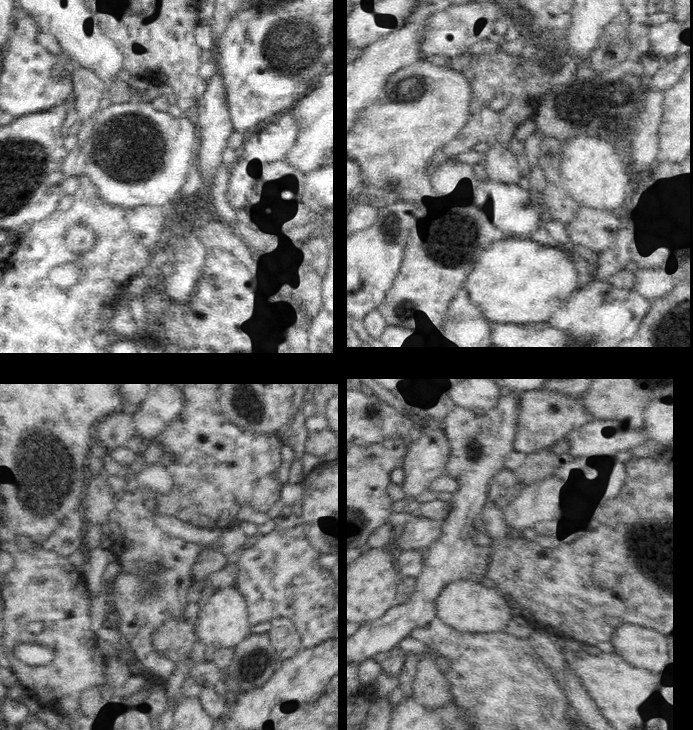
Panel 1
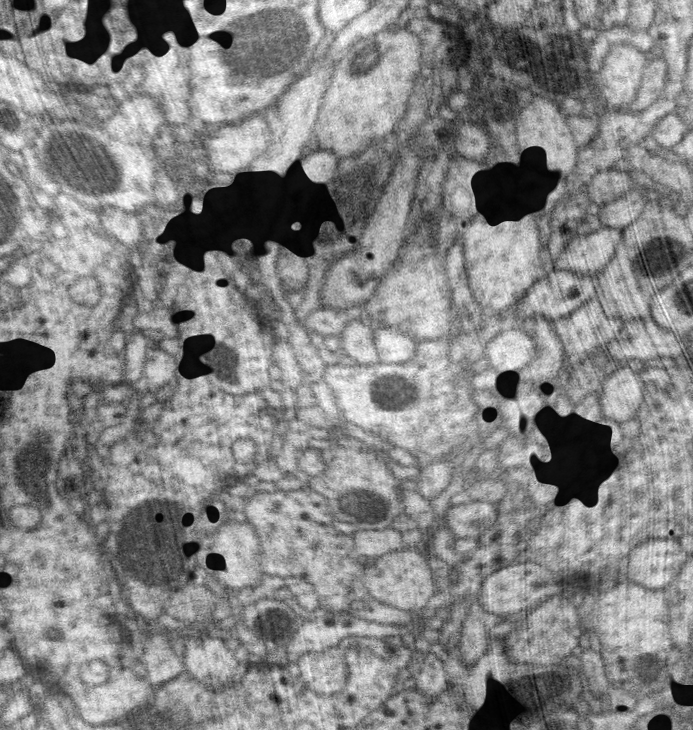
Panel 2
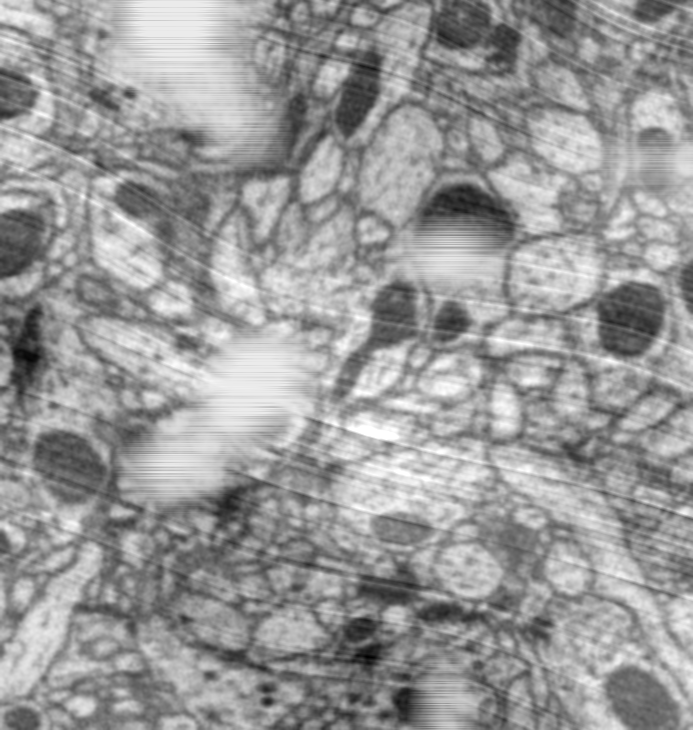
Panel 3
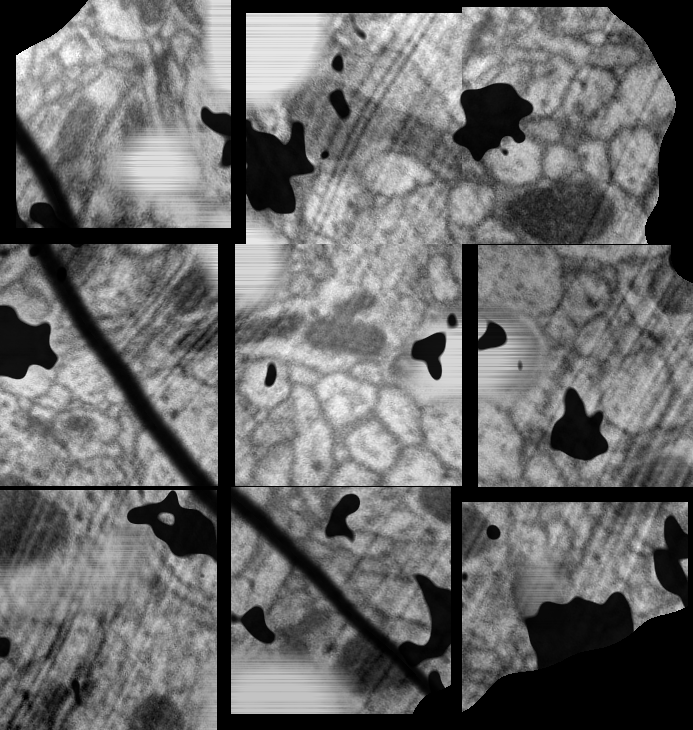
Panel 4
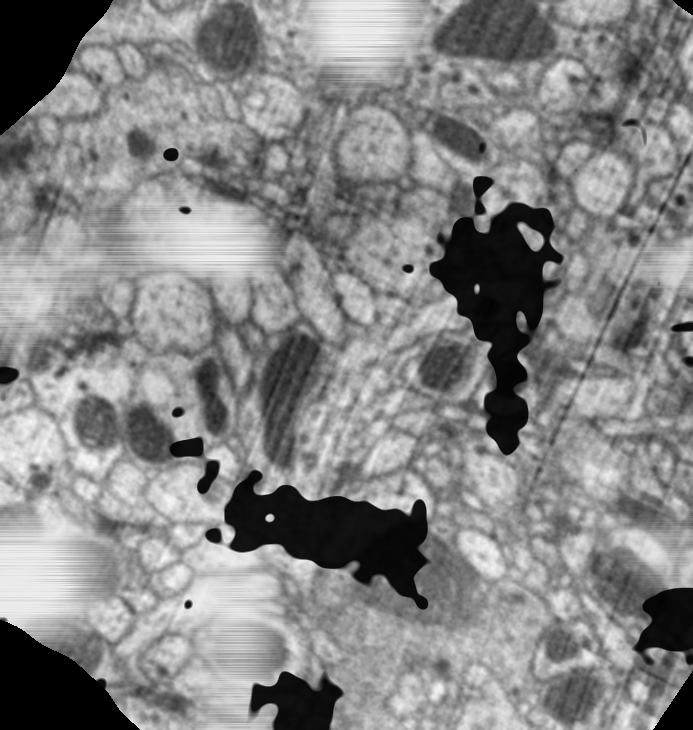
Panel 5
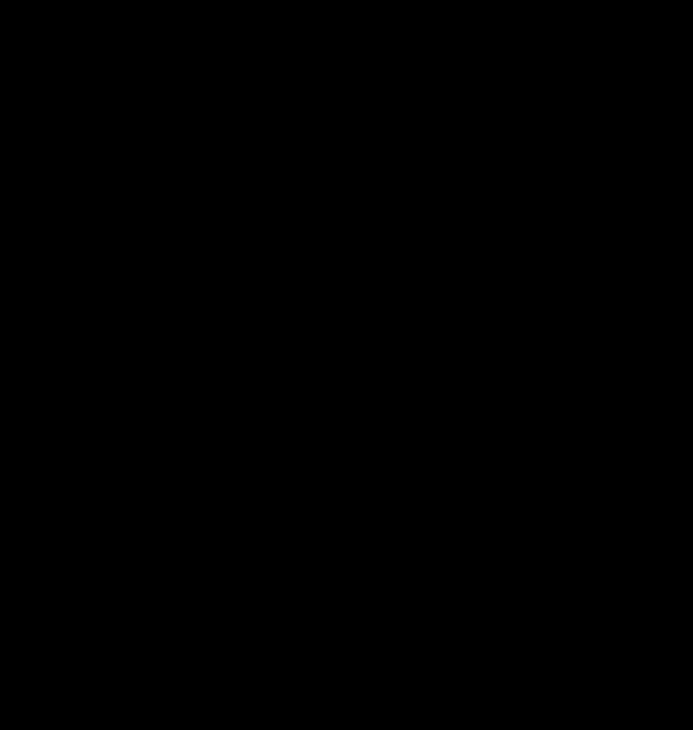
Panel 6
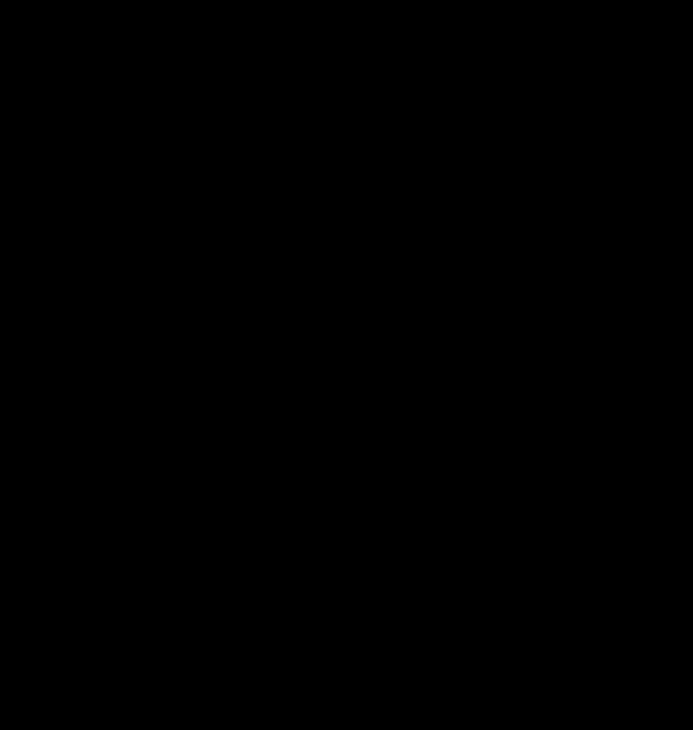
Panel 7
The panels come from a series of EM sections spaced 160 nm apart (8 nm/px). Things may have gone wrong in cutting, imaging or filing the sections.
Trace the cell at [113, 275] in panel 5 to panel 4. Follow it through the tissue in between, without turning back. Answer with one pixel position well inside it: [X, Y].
[540, 473]

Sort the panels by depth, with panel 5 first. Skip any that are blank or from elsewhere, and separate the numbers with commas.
5, 4, 3, 1, 2

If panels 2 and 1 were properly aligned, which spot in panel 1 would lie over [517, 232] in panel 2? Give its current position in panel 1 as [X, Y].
[546, 269]

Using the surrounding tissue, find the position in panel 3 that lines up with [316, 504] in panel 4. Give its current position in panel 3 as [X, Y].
[573, 432]

